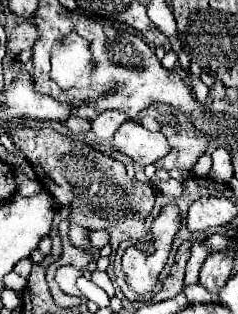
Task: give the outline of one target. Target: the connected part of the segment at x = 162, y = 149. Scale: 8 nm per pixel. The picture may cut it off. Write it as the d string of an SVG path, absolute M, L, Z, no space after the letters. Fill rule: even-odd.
M135 120L123 122L115 132L113 142L117 150L141 166L151 164L169 152L169 144L163 132L149 132Z

